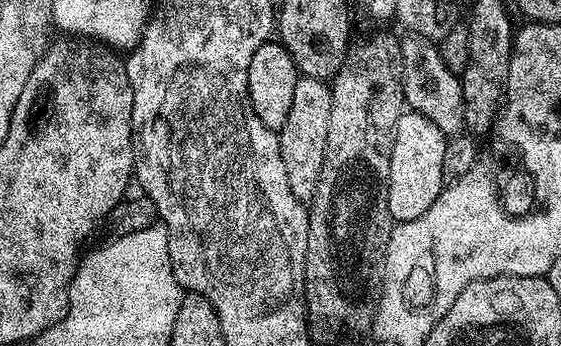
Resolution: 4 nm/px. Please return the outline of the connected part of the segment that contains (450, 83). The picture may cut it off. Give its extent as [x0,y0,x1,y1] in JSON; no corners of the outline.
[401,36,465,136]

